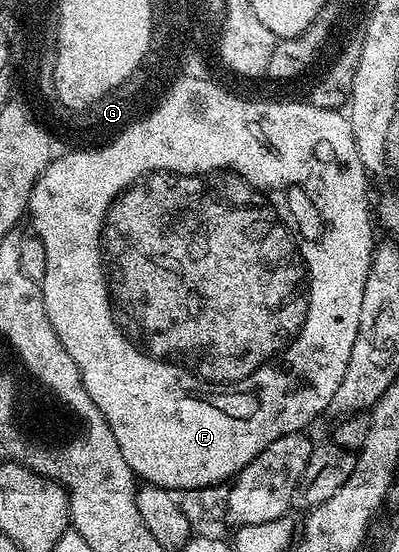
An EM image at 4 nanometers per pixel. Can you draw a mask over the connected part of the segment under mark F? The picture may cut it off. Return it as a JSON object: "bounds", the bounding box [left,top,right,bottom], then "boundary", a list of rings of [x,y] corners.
{"bounds":[27,83,375,493],"boundary":[[[181,83],[181,84],[180,84],[180,85],[179,85],[179,86],[178,86],[178,87],[177,87],[177,91],[173,91],[173,92],[171,92],[171,93],[170,93],[170,94],[169,94],[169,99],[165,99],[165,107],[161,107],[161,111],[157,111],[157,115],[153,115],[153,119],[145,119],[145,123],[137,123],[137,127],[133,127],[133,131],[125,131],[125,135],[121,135],[121,139],[117,139],[117,143],[113,143],[113,147],[108,147],[108,148],[107,148],[107,150],[105,150],[105,151],[92,151],[92,153],[91,153],[91,154],[89,154],[89,155],[75,155],[75,154],[74,154],[74,153],[73,153],[73,152],[72,152],[72,150],[71,150],[71,149],[69,149],[69,150],[66,150],[66,151],[65,151],[65,152],[64,152],[64,153],[63,153],[63,155],[61,155],[61,156],[60,156],[60,155],[61,155],[61,154],[58,154],[58,155],[57,155],[57,156],[56,156],[56,158],[54,158],[54,159],[53,159],[53,160],[52,160],[52,161],[50,161],[50,163],[48,163],[48,164],[47,164],[47,166],[46,166],[46,167],[45,167],[45,172],[43,172],[43,174],[42,174],[42,175],[40,175],[40,176],[39,176],[39,178],[37,178],[37,180],[36,180],[36,181],[35,181],[35,185],[34,185],[34,186],[33,186],[33,192],[32,192],[32,193],[31,193],[31,197],[30,197],[30,198],[29,198],[29,209],[28,209],[28,212],[27,212],[27,215],[28,215],[28,218],[29,218],[29,219],[30,219],[30,220],[31,220],[31,219],[32,219],[32,218],[33,218],[33,231],[34,231],[34,233],[35,233],[35,234],[37,234],[37,239],[38,239],[38,241],[39,241],[39,242],[41,242],[41,247],[42,247],[42,249],[43,249],[43,250],[45,250],[45,276],[43,276],[43,277],[42,277],[42,276],[40,276],[40,279],[39,279],[39,282],[40,282],[40,284],[41,284],[41,292],[42,292],[42,293],[43,293],[43,301],[44,301],[44,302],[45,302],[45,308],[46,308],[46,309],[47,309],[47,317],[48,317],[48,318],[49,318],[49,320],[50,320],[50,321],[51,321],[51,325],[52,325],[52,326],[53,326],[53,328],[54,328],[54,329],[55,329],[55,333],[56,333],[56,334],[57,334],[57,336],[58,336],[58,337],[59,337],[59,341],[63,341],[63,345],[64,345],[64,346],[65,346],[65,348],[66,348],[66,349],[67,349],[67,353],[71,353],[71,361],[75,361],[75,365],[76,365],[76,366],[77,366],[77,368],[78,368],[78,369],[79,369],[79,373],[80,373],[80,374],[81,374],[81,380],[82,380],[82,381],[83,381],[83,385],[84,385],[84,386],[85,386],[85,388],[86,388],[86,389],[87,389],[87,393],[88,393],[88,394],[89,394],[89,396],[90,396],[90,397],[91,397],[91,401],[95,401],[95,405],[96,405],[96,406],[97,406],[97,408],[98,408],[98,409],[99,409],[99,413],[103,413],[103,417],[104,417],[104,418],[105,418],[105,420],[106,420],[106,421],[107,421],[107,425],[108,425],[108,426],[109,426],[109,428],[110,428],[110,429],[111,429],[111,433],[115,433],[115,441],[119,441],[119,449],[120,449],[120,451],[122,451],[122,453],[123,453],[123,461],[127,461],[127,465],[128,465],[128,466],[129,466],[129,467],[130,467],[130,468],[131,468],[131,469],[132,469],[132,470],[133,470],[133,473],[134,473],[134,476],[137,476],[137,477],[140,477],[140,478],[141,478],[141,479],[142,479],[142,480],[144,480],[144,482],[145,482],[145,483],[146,483],[146,484],[149,484],[149,485],[152,485],[152,486],[154,486],[154,487],[165,487],[165,488],[166,488],[166,489],[168,489],[168,490],[169,490],[169,491],[172,491],[172,492],[174,492],[174,493],[180,493],[180,492],[183,492],[183,491],[186,491],[186,490],[187,490],[187,489],[199,489],[199,488],[200,488],[200,487],[202,487],[202,486],[203,486],[203,485],[215,485],[215,484],[216,484],[216,483],[225,483],[225,482],[226,482],[226,481],[229,481],[229,480],[232,480],[232,479],[233,479],[233,478],[234,478],[234,477],[236,477],[236,476],[237,476],[237,475],[238,475],[238,474],[239,474],[239,472],[241,472],[241,470],[242,470],[242,469],[244,469],[244,467],[246,467],[246,465],[247,465],[247,464],[249,464],[249,462],[250,462],[250,461],[252,461],[252,459],[254,459],[254,458],[255,458],[255,457],[259,457],[259,453],[263,453],[263,449],[267,449],[267,445],[271,445],[271,441],[279,441],[279,437],[283,437],[283,436],[284,436],[284,435],[286,435],[286,434],[287,434],[287,433],[295,433],[295,432],[296,432],[296,431],[300,431],[300,432],[304,432],[304,431],[305,431],[305,430],[306,430],[306,428],[305,428],[305,426],[307,426],[307,425],[308,425],[308,423],[309,423],[309,422],[311,422],[311,421],[312,421],[312,419],[313,419],[313,418],[315,418],[315,417],[316,417],[316,415],[322,415],[322,416],[324,416],[324,415],[325,415],[325,414],[326,414],[326,411],[327,411],[327,408],[328,408],[328,405],[329,405],[329,402],[330,402],[330,401],[331,401],[331,397],[335,397],[335,389],[339,389],[339,381],[343,381],[343,373],[347,373],[347,361],[348,361],[348,360],[349,360],[349,358],[350,358],[350,357],[351,357],[351,345],[355,345],[355,333],[359,333],[359,309],[363,309],[363,285],[367,285],[367,273],[368,273],[368,272],[369,272],[369,266],[370,266],[370,265],[371,265],[371,261],[372,261],[372,260],[373,260],[373,252],[374,252],[374,250],[375,250],[375,242],[374,242],[374,243],[373,243],[373,227],[374,227],[374,231],[375,231],[375,219],[374,219],[374,216],[373,216],[373,215],[372,215],[372,214],[371,214],[371,183],[370,183],[370,180],[369,180],[369,179],[368,179],[368,178],[367,178],[367,176],[366,176],[366,173],[365,173],[365,166],[364,166],[364,165],[363,165],[363,161],[362,161],[362,160],[361,160],[361,158],[360,158],[360,157],[359,157],[359,149],[358,149],[358,148],[357,148],[357,146],[356,146],[356,145],[355,145],[355,137],[354,137],[354,136],[353,136],[353,130],[352,130],[352,129],[351,129],[351,125],[350,125],[350,124],[349,124],[349,120],[348,120],[348,118],[346,118],[346,116],[345,116],[345,115],[344,115],[344,114],[342,114],[342,112],[341,112],[341,111],[340,111],[340,110],[335,110],[335,111],[328,111],[328,110],[327,110],[327,109],[319,109],[319,108],[318,108],[318,107],[313,107],[313,106],[312,106],[312,105],[310,105],[310,104],[309,104],[309,103],[308,103],[308,101],[301,101],[301,103],[300,103],[300,101],[293,101],[293,103],[292,103],[292,104],[291,104],[291,105],[290,105],[290,106],[289,106],[289,107],[261,107],[261,106],[259,106],[259,105],[252,105],[252,104],[242,104],[242,103],[237,103],[237,101],[236,101],[236,100],[233,100],[233,99],[229,99],[229,95],[221,95],[221,93],[220,93],[220,92],[219,92],[219,91],[213,91],[213,87],[209,87],[209,86],[208,86],[208,85],[207,85],[207,84],[205,84],[205,83]]]}

